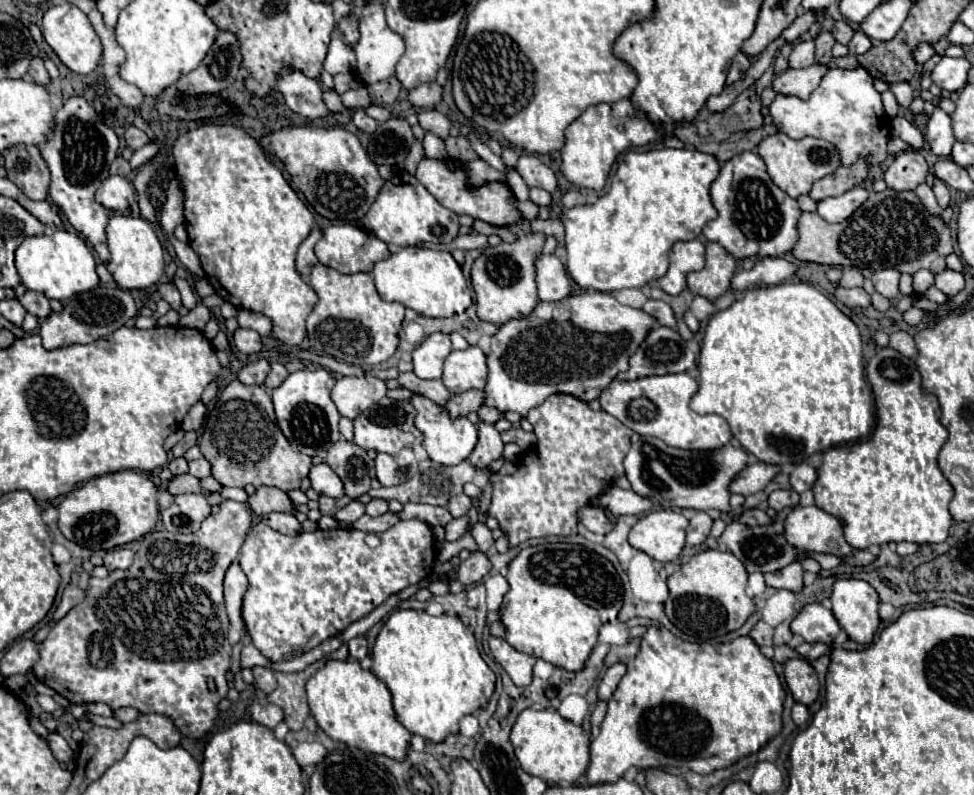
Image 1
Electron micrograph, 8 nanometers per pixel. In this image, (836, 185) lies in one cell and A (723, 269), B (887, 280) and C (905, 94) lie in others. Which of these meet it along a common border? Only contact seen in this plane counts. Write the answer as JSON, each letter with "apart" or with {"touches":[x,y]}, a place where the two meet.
{"A":"apart","B":"apart","C":"apart"}

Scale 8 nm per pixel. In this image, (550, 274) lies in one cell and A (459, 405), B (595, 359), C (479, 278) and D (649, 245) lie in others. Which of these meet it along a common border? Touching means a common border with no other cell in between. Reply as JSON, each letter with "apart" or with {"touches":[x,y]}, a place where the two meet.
{"A":"apart","B":{"touches":[554,301]},"C":{"touches":[535,276]},"D":{"touches":[566,271]}}

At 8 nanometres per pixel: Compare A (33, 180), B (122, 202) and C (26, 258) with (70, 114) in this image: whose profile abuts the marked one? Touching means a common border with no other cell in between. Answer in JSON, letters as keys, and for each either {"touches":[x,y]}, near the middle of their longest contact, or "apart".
{"A":{"touches":[48,170]},"B":{"touches":[96,199]},"C":{"touches":[87,242]}}

